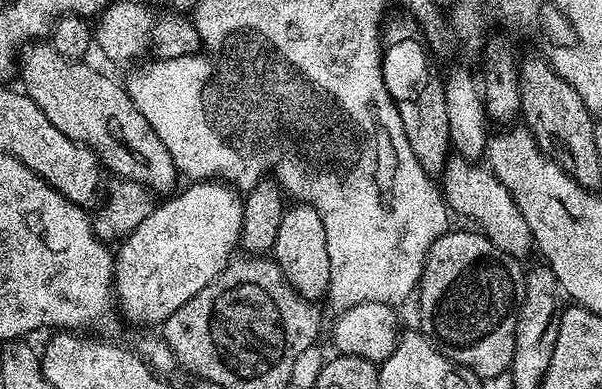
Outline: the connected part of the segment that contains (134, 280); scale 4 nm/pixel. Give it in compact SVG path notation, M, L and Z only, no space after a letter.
M216 179L193 182L188 186L190 188L183 189L184 187L182 187L176 194L162 199L165 200L162 204L160 201L160 203L154 206L151 214L147 214L147 218L143 218L143 222L139 222L137 229L130 236L126 236L124 240L120 241L118 248L121 249L116 249L115 259L113 261L115 296L119 301L120 311L124 315L126 313L135 322L141 324L157 324L157 326L164 325L165 320L171 318L171 314L175 314L175 310L179 310L179 306L183 306L183 302L195 298L195 294L199 294L199 290L203 290L203 286L207 286L207 282L211 282L217 277L229 264L229 261L234 259L236 252L233 251L238 251L241 227L243 226L243 200L239 195L238 189L230 186L228 183L218 182Z

